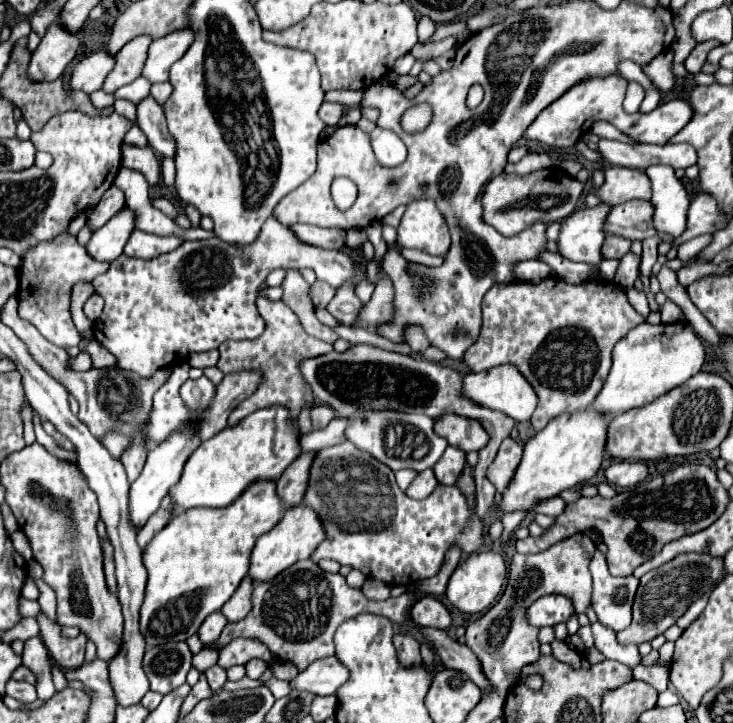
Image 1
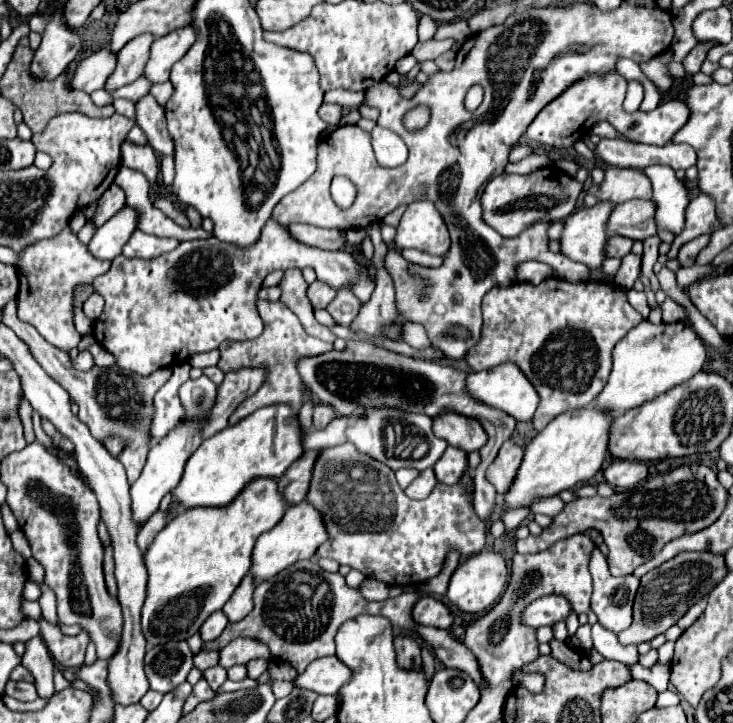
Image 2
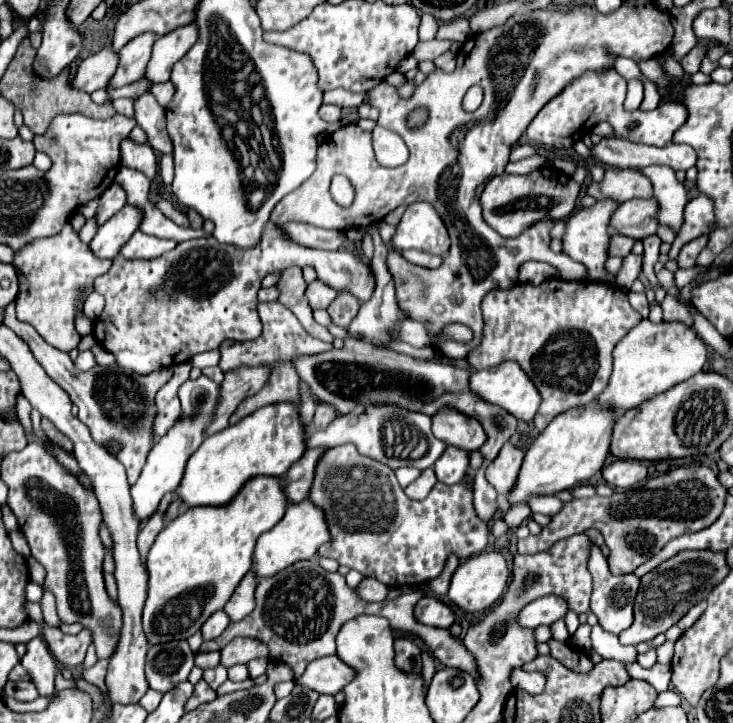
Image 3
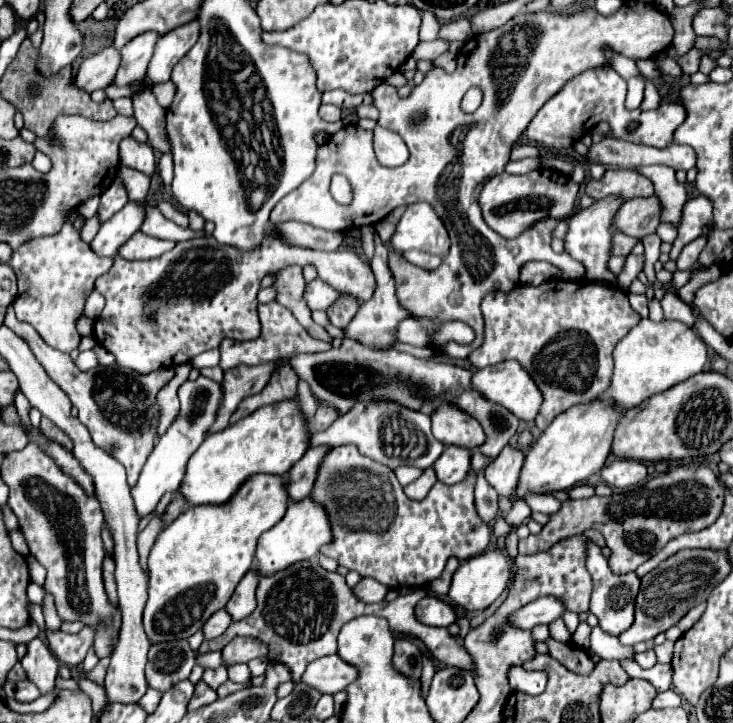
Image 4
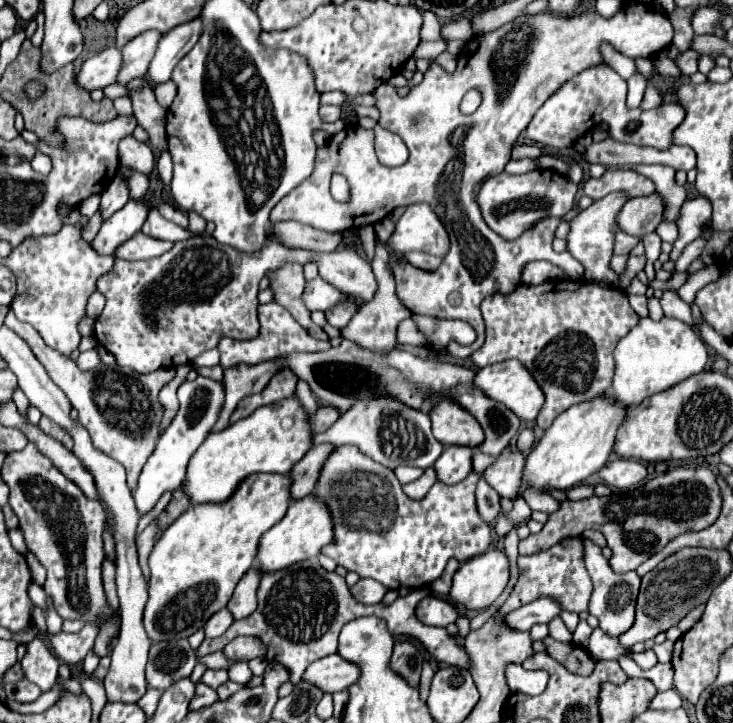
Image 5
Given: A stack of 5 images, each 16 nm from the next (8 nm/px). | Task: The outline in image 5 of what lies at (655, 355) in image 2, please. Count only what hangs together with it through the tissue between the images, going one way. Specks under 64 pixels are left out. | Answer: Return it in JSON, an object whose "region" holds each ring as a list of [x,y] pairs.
{"region":[[[642,318],[618,342],[614,350],[614,360],[616,370],[612,386],[608,388],[608,392],[602,394],[602,398],[612,398],[624,408],[632,408],[638,406],[642,400],[690,378],[692,374],[702,372],[708,360],[708,352],[704,340],[700,340],[700,336],[688,324],[674,318],[662,318],[660,322]]]}

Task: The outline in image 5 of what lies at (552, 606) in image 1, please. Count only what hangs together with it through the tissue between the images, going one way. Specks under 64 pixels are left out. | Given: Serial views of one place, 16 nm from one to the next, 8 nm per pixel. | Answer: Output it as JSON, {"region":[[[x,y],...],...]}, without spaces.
{"region":[[[538,598],[536,602],[530,602],[508,614],[506,624],[516,630],[530,630],[534,624],[548,624],[560,614],[562,614],[560,602],[556,602],[554,598]]]}

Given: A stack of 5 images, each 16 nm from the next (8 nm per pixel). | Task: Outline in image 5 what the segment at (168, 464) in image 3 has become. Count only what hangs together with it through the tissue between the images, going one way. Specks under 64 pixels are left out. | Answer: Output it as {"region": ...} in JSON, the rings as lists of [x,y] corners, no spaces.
{"region":[[[198,376],[196,380],[184,382],[178,388],[178,400],[180,400],[180,410],[178,410],[174,422],[160,436],[152,456],[148,458],[146,466],[142,468],[142,474],[140,474],[136,488],[132,490],[132,496],[134,496],[134,502],[136,502],[140,516],[150,512],[164,492],[174,492],[176,488],[182,486],[188,460],[198,450],[198,446],[206,440],[214,422],[218,420],[220,408],[224,404],[224,386],[212,378]]]}

